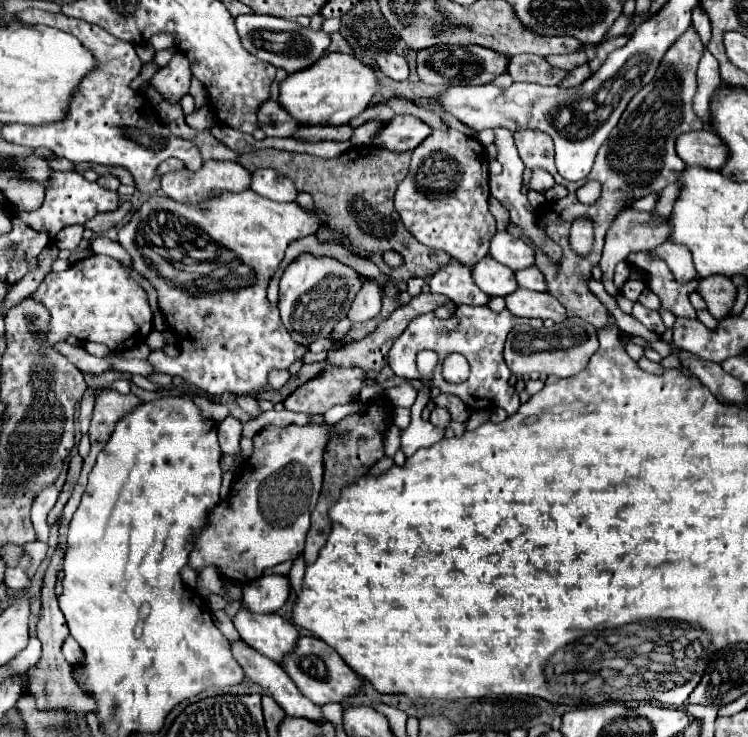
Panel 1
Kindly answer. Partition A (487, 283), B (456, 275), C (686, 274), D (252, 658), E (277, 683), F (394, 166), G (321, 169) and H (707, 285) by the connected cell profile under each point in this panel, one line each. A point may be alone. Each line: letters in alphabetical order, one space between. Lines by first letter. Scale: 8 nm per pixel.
A
B
C
D E
F G
H

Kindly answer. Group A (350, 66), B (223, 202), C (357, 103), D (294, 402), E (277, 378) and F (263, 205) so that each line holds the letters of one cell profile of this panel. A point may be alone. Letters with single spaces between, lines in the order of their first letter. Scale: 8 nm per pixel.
A C
B F
D
E

